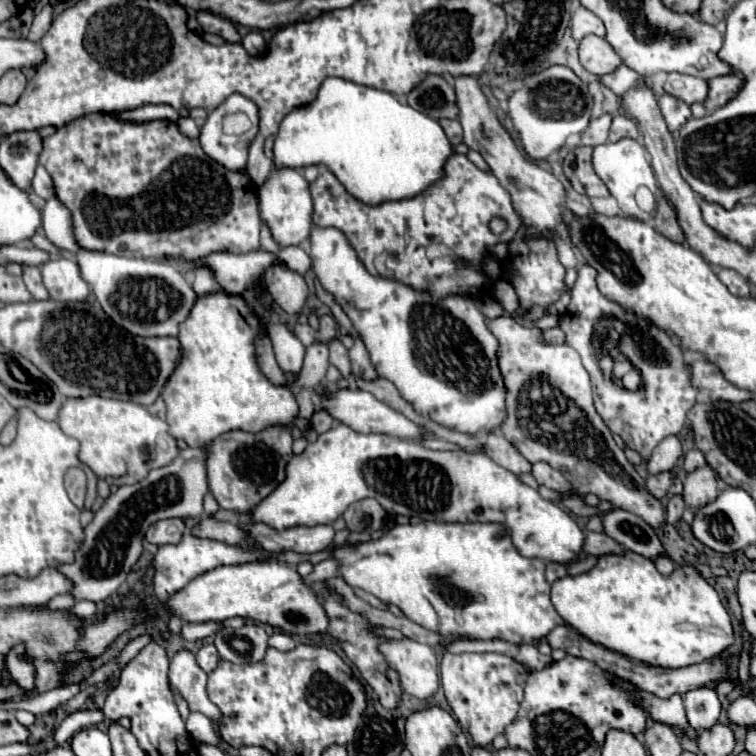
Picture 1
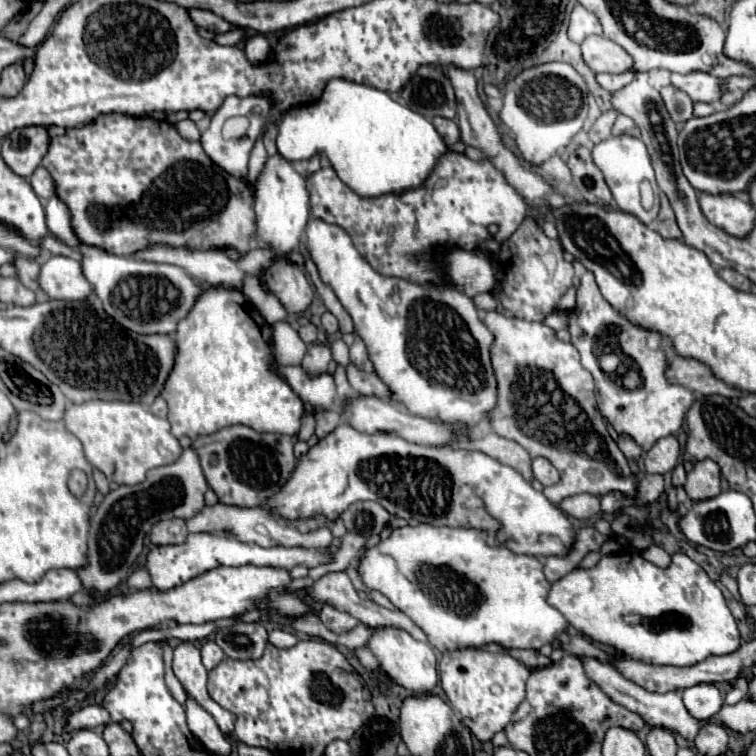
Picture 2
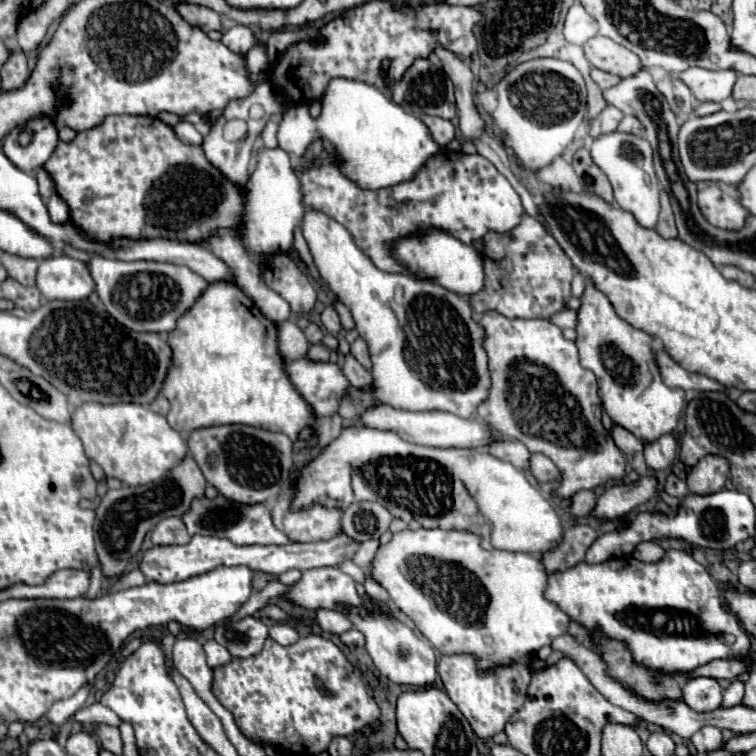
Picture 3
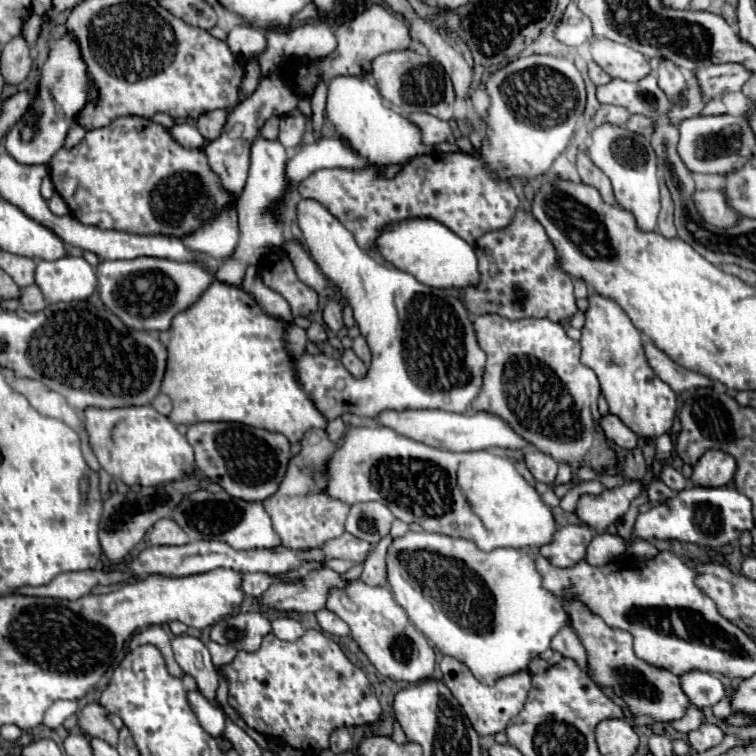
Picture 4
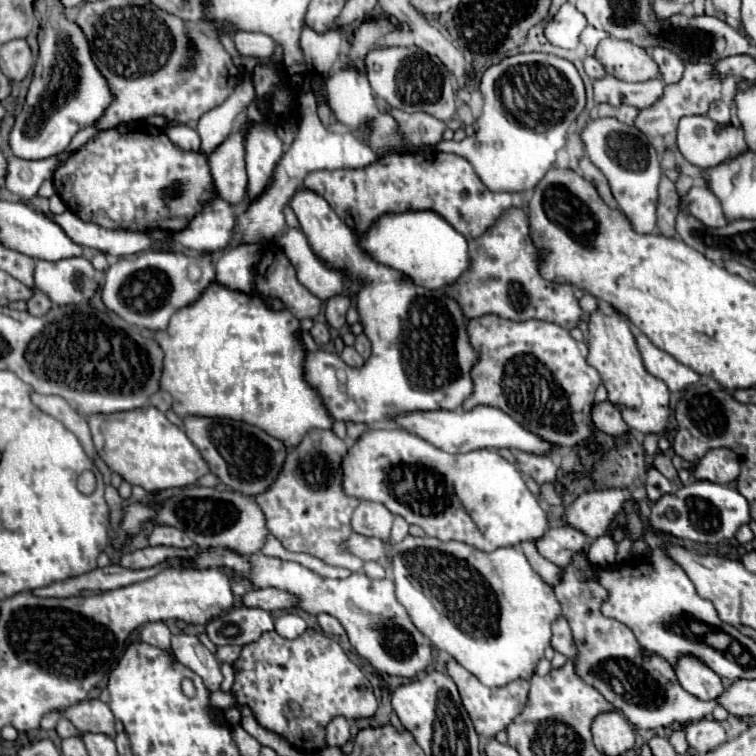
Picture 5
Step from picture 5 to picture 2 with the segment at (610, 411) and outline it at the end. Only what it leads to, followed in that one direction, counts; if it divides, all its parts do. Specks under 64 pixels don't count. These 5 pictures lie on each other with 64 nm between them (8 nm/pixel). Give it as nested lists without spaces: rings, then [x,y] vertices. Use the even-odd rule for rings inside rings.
[[[626,434],[618,436],[618,448],[624,452],[626,458],[632,458],[632,460],[636,460],[638,456],[642,456],[642,448],[630,436],[626,436]]]

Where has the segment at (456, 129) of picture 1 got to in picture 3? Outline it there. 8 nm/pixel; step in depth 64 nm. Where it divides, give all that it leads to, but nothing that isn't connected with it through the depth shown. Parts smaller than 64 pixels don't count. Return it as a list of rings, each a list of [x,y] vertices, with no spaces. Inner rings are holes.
[[[420,116],[420,120],[428,126],[430,136],[436,144],[446,146],[450,140],[454,140],[454,126],[450,120],[442,120],[436,116]]]

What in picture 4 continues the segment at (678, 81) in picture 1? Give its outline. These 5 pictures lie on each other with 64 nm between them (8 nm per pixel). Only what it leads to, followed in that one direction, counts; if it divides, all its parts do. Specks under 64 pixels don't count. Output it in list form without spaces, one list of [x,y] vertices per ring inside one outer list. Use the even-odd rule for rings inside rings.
[[[738,62],[712,64],[698,70],[698,80],[702,80],[702,88],[710,92],[710,98],[718,96],[724,90],[730,90],[730,92],[740,90],[750,76],[752,72],[744,64],[738,64]]]

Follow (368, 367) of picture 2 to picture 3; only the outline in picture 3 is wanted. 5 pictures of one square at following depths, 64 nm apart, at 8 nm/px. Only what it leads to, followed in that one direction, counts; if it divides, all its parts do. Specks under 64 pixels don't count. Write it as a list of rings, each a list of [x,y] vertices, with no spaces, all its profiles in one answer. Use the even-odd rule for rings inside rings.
[[[358,336],[354,342],[352,342],[352,356],[364,366],[364,368],[370,368],[372,364],[370,364],[370,354],[368,354],[368,348],[366,348],[366,342]]]

